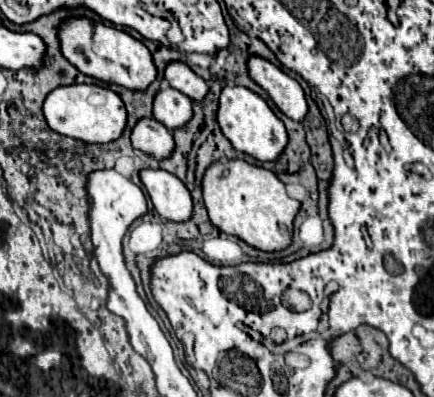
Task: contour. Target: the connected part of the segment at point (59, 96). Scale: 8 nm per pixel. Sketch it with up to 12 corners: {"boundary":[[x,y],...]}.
{"boundary":[[96,84],[52,90],[54,132],[86,144],[118,140],[122,98]]}

